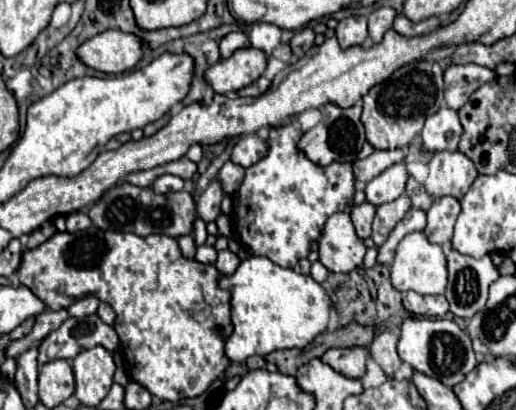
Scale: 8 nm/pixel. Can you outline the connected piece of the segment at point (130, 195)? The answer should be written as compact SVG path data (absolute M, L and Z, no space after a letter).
M121 182L113 186L105 196L89 208L89 218L93 224L101 230L117 230L117 232L133 232L137 236L149 236L149 234L167 234L167 236L183 236L193 230L195 220L195 200L189 192L171 192L163 196L153 196L151 206L141 204L141 192L143 188L133 186L129 182Z

